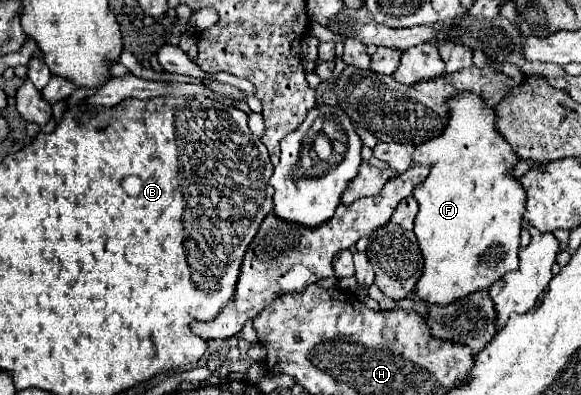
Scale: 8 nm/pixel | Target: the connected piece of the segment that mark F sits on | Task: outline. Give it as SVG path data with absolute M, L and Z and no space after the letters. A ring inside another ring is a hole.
M455 93L455 97L449 97L449 121L441 137L429 139L413 151L413 165L429 165L429 177L413 191L413 197L419 201L415 235L425 259L423 275L415 287L421 299L447 305L473 291L489 289L505 273L519 267L519 233L527 199L525 187L513 177L513 165L519 159L505 137L497 133L495 109L485 109L477 93Z

